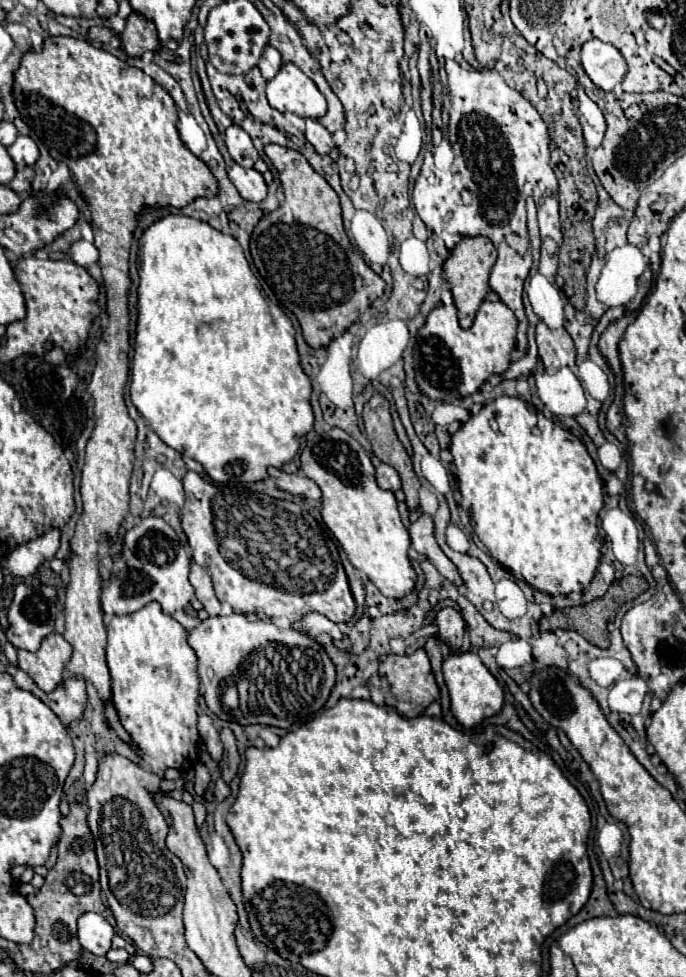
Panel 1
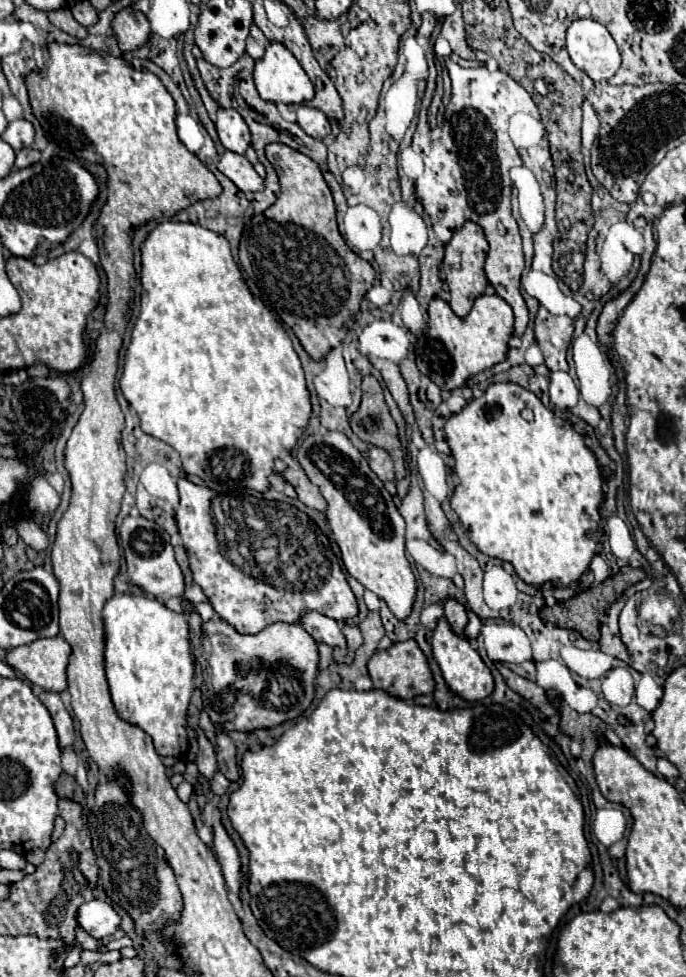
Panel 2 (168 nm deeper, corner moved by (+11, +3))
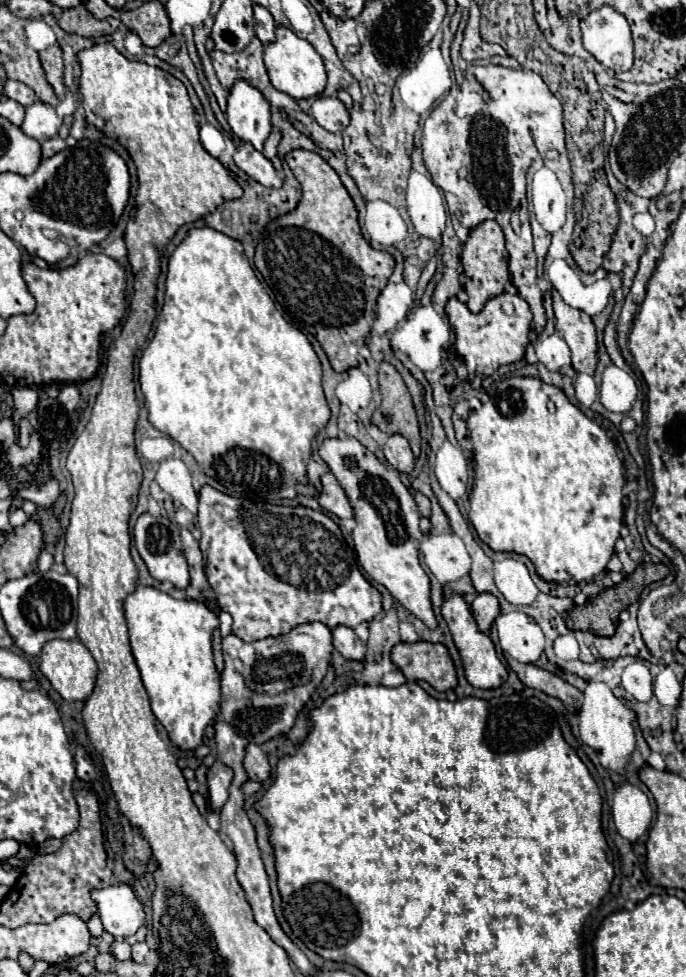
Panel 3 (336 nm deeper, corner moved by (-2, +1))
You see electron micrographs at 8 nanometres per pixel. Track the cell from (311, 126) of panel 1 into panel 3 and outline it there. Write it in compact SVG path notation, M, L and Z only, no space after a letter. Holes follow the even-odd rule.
M332 96L332 98L316 98L314 104L312 104L310 114L324 130L328 130L332 134L342 132L350 122L348 110L344 108L344 104L336 96Z

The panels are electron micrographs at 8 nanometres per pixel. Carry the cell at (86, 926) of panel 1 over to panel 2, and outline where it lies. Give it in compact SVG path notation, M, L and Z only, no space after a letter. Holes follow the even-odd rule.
M91 900L91 902L85 902L81 908L79 908L79 916L77 916L77 922L83 930L87 930L93 938L101 940L105 936L111 936L115 934L115 930L119 928L121 924L121 916L115 912L115 908L105 902L105 900Z

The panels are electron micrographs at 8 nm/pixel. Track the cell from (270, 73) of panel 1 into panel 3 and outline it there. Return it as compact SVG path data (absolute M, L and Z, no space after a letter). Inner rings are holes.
M254 6L254 20L256 20L256 36L262 44L270 44L274 40L276 22L272 20L272 14L266 8Z

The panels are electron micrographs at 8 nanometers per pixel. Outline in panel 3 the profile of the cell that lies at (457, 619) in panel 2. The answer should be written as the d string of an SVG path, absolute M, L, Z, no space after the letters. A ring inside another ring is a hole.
M478 594L474 598L474 602L470 604L470 610L472 610L472 616L474 616L480 632L488 632L492 626L492 620L500 612L498 600L492 594Z

